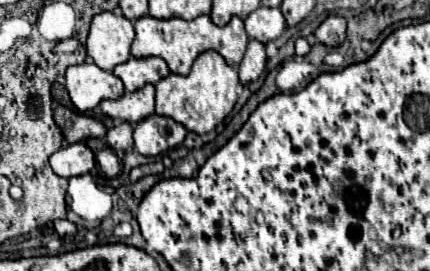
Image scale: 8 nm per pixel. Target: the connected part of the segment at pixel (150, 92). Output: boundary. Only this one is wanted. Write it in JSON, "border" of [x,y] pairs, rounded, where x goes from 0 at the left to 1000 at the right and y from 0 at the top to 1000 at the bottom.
{"border":[[[335,317],[335,332],[316,332],[316,347],[293,339],[270,376],[233,376],[233,406],[260,443],[316,458],[358,421],[358,317]]]}

